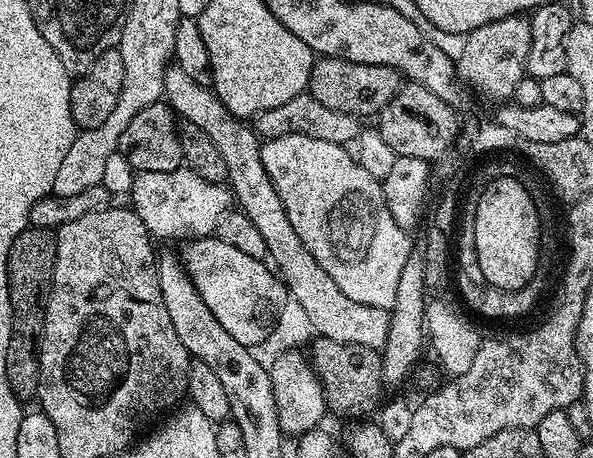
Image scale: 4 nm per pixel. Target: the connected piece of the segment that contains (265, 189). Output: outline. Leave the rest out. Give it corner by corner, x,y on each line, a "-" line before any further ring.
170,64
165,71
164,100
184,123
195,123
210,137
211,143
223,155
223,163
229,171
227,178
232,196
239,204
240,212
246,213
259,227
259,235
267,239
267,247
276,272
283,278
288,296
299,301
307,311
318,335
335,339
340,345
362,345
364,349
381,351
389,331
389,313
383,309
367,307
347,299
347,295
331,279
331,275
311,255
311,251
301,242
291,219
279,199
276,187
271,183
261,158
262,142
252,124
236,117
218,99
208,84
191,79
183,67

